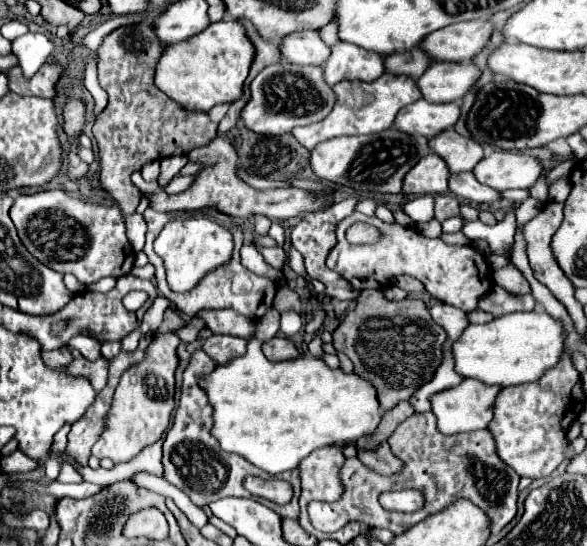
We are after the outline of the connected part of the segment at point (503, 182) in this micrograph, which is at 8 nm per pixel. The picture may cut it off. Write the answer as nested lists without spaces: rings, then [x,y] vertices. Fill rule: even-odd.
[[[495,150],[485,156],[475,168],[475,178],[495,190],[531,188],[541,174],[541,164],[525,154]]]

